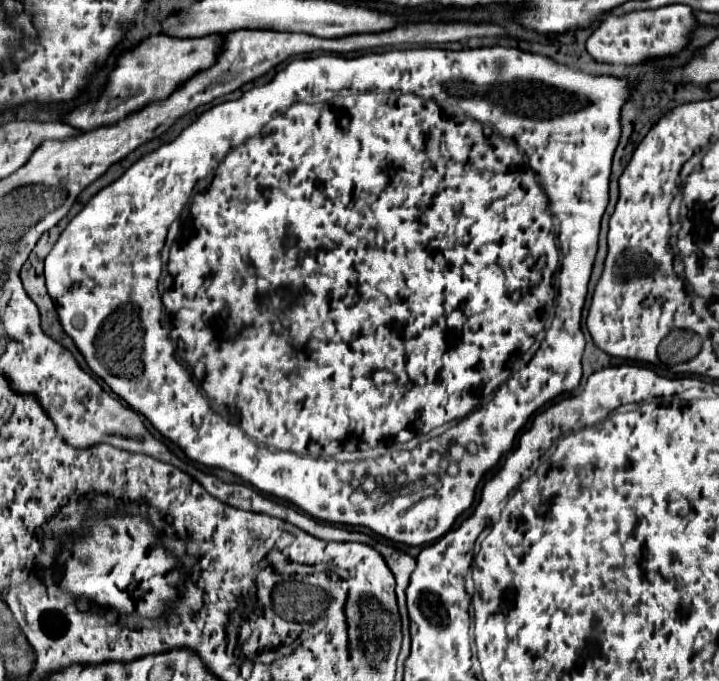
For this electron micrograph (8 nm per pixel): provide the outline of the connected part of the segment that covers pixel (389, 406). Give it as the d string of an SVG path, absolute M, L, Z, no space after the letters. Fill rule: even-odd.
M496 46L496 48L476 48L476 50L458 50L458 52L454 52L454 50L440 50L440 48L434 48L434 47L428 47L428 48L412 48L412 49L406 49L406 50L392 50L392 52L384 52L384 54L362 54L362 56L356 56L356 58L344 58L344 56L334 56L334 54L324 54L324 56L316 56L316 58L298 58L298 60L292 60L292 62L290 62L290 64L288 64L288 66L286 66L286 68L282 68L282 70L280 70L280 72L278 72L278 74L276 74L276 76L274 76L274 80L270 80L270 82L268 82L268 84L266 84L266 86L254 86L254 88L252 88L252 90L248 90L248 92L244 92L244 94L242 94L242 96L240 96L240 98L238 98L238 100L230 100L230 102L222 102L222 104L218 104L218 106L214 106L214 108L210 108L210 110L206 110L206 112L204 112L204 114L202 114L202 116L200 116L200 118L198 118L198 120L196 120L196 122L192 122L192 124L190 124L190 126L188 126L188 128L186 128L186 130L182 130L182 134L180 134L180 136L178 136L178 138L176 138L176 140L174 140L174 142L170 142L170 144L164 144L164 146L160 146L160 148L158 148L158 150L154 150L154 152L152 152L152 154L146 154L146 156L144 156L144 158L140 158L140 160L138 160L138 162L136 162L136 164L132 164L132 166L130 166L130 168L128 168L128 170L126 170L126 172L124 172L124 174L122 174L122 176L120 176L120 178L118 178L118 180L116 180L116 182L112 182L112 184L108 184L108 186L106 186L106 188L102 188L102 190L100 190L100 192L98 192L98 194L94 194L94 196L92 196L92 198L90 198L90 200L88 200L88 204L86 204L86 206L84 206L84 208L82 208L82 210L80 210L80 214L76 214L76 216L74 216L74 218L72 218L72 220L70 220L70 224L68 224L68 226L66 226L66 230L64 230L64 232L62 232L62 234L60 234L60 238L58 238L58 242L56 242L56 244L54 244L54 248L52 248L52 250L50 250L50 254L48 254L48 256L46 256L46 268L44 268L44 276L46 276L46 288L48 288L48 294L50 294L50 296L52 296L52 300L54 300L54 306L56 306L56 310L58 310L58 316L60 316L60 322L62 322L62 328L64 328L64 330L66 330L66 334L68 334L68 336L70 336L70 338L72 338L72 340L74 340L74 344L76 344L76 348L78 348L78 350L80 350L80 352L82 352L82 356L84 356L84 360L86 360L86 364L88 364L88 366L90 366L90 370L92 370L92 372L94 372L94 374L96 374L96 376L100 376L100 378L102 378L102 380L104 380L104 382L106 382L106 384L108 384L108 386L110 386L110 388L112 388L112 392L114 392L114 394L118 394L118 396L120 396L120 398L122 398L122 400L126 400L126 402L128 402L128 404L130 404L130 408L134 408L134 410L136 410L136 412L142 412L142 414L144 414L144 416L146 416L146 418L148 418L148 420L150 420L150 422L152 422L152 426L154 426L154 428L156 428L156 430L158 430L158 432L160 432L160 434L162 434L162 436L166 436L166 438L170 438L170 440L172 440L172 442L174 442L174 444L178 444L178 446L180 446L180 448L182 448L182 450L184 450L184 452L186 452L186 456L188 456L188 458L192 458L192 460L196 460L196 462L200 462L200 464L204 464L204 466L216 466L216 468L224 468L224 470L230 470L230 472L234 472L234 474L236 474L236 476L240 476L240 478L244 478L244 480L246 480L246 482L250 482L250 484L252 484L252 486L254 486L254 488L258 488L258 490L260 490L260 492L264 492L264 494L270 494L270 496L276 496L276 498L282 498L282 500L290 500L290 502L292 502L292 504L296 504L296 506L298 506L298 508L300 508L300 510L304 510L304 512L306 512L306 514L310 514L310 516L314 516L314 518L318 518L318 520L326 520L326 522L332 522L332 524L350 524L350 526L366 526L366 528L370 528L370 530L372 530L372 532L376 532L376 534L382 534L382 536L386 536L386 538L390 538L390 540L394 540L394 542L404 542L404 544L410 544L410 546L418 546L418 544L430 544L430 542L434 542L434 540L438 540L438 538L440 538L440 536L444 536L444 534L446 534L446 532L448 532L448 530L450 530L450 528L452 528L452 524L454 524L454 520L456 520L456 518L458 518L458 516L460 516L460 514L462 514L462 512L464 512L464 510L468 510L468 508L470 508L470 506L472 506L472 502L474 502L474 492L476 492L476 486L478 486L478 482L480 482L480 478L482 478L482 476L484 476L484 472L486 472L486 470L490 470L490 468L494 468L494 466L496 466L496 462L498 462L498 460L500 460L500 458L502 458L502 454L506 454L506 452L508 452L508 450L512 450L512 446L514 446L514 438L516 438L516 434L518 434L518 432L520 432L520 428L522 428L522 426L524 426L524 424L526 424L526 422L528 422L528 418L530 418L530 416L532 416L532 414L534 414L534 412L536 412L536 410L540 410L540 408L542 408L542 406L544 406L544 404L546 404L546 402L550 402L550 400L554 400L554 398L556 398L556 396L560 396L560 394L564 394L564 392L572 392L572 390L574 390L574 388L576 388L576 386L578 386L578 384L580 384L580 378L582 378L582 366L580 366L580 358L582 358L582 352L584 352L584 334L582 334L582 330L580 330L580 316L582 316L582 306L584 306L584 298L586 298L586 286L588 286L588 280L590 280L590 272L592 272L592 264L594 264L594 256L596 256L596 250L598 250L598 232L600 232L600 218L602 218L602 214L604 214L604 210L606 210L606 204L608 204L608 178L610 178L610 166L612 166L612 156L614 156L614 150L616 150L616 144L618 144L618 138L620 138L620 108L622 108L622 104L624 104L624 102L626 102L626 98L628 98L628 84L626 84L626 80L618 80L618 78L612 78L612 76L590 76L590 74L586 74L586 72L578 72L578 70L572 70L572 68L568 68L568 66L562 66L562 64L558 64L558 62L554 62L554 60L550 60L550 58L544 58L544 56L538 56L538 54L528 54L528 52L522 52L522 50L516 50L516 48L502 48L502 46ZM342 90L352 90L352 94L348 94L348 96L338 96L338 94L342 94ZM322 92L334 92L334 96L332 96L332 98L328 98L328 100L324 100L324 96L326 96L326 94L322 94ZM514 140L516 140L516 144L518 144L518 146L520 146L520 148L524 148L524 152L526 152L526 156L528 156L528 162L530 162L530 166L528 166L528 162L526 162L526 156L524 156L524 154L522 154L522 152L520 152L520 150L518 150L518 148L516 148L516 144L514 144ZM186 204L190 204L190 208L192 208L192 224L194 224L194 238L180 238L180 240L176 240L176 242L174 242L174 246L172 246L172 250L170 250L170 258L168 258L168 264L166 264L166 270L168 270L168 276L166 276L166 280L164 280L164 308L166 308L166 316L168 316L168 328L170 328L170 332L166 332L166 330L164 330L164 326L162 326L162 322L160 322L160 318L162 318L162 298L160 298L160 292L158 292L158 280L160 280L160 276L162 276L162 258L160 258L160 252L162 252L162 248L164 248L164 242L166 242L166 232L168 232L168 226L170 226L170 224L172 224L172 222L174 222L174 220L176 220L176 218L178 218L178 216L180 216L180 212L182 212L182 210L184 210L184 206L186 206ZM552 214L554 214L554 216L556 216L556 218L558 218L558 220L560 220L560 232L558 232L558 240L560 240L560 250L562 250L562 260L560 260L560 254L558 254L558 248L556 248L556 240L554 240L554 224L552 224ZM552 308L554 308L554 316L556 316L556 318L554 318L554 320L552 320L552 324L550 324L550 328L548 328L548 330L546 330L546 338L544 338L544 340L542 340L542 344L540 344L540 348L538 348L538 350L536 350L536 352L534 352L534 356L532 356L532 360L530 360L530 362L528 362L528 364L526 364L526 366L522 366L522 368L520 368L520 370L516 370L516 372L512 372L512 362L514 362L514 360L516 360L516 358L518 358L518 356L520 356L520 354L522 354L522 352L526 352L526 350L528 350L528 348L530 348L530 346L532 346L532 344L534 344L534 336L536 336L536 334L538 334L538 332L542 332L542 330L544 330L544 324L546 324L546 314L548 314L548 312L550 312L550 310L552 310ZM138 340L142 340L142 348L132 348L132 346L134 346L134 342L138 342ZM470 412L474 412L474 422L472 422L472 424L474 424L474 442L476 442L476 452L474 452L474 454L464 454L464 456L462 456L462 460L460 460L460 462L458 462L458 474L456 474L456 476L450 476L450 474L442 474L442 476L436 476L436 478L434 478L434 476L432 476L432 478L424 478L424 477L427 477L427 476L430 476L430 475L433 475L433 474L437 474L437 473L438 473L438 472L439 472L439 469L440 469L440 459L441 459L441 457L442 457L442 456L441 456L441 452L440 452L440 451L439 451L439 450L423 450L423 446L422 446L422 445L420 445L420 442L422 442L422 441L424 441L424 440L426 440L426 439L427 439L427 440L428 440L428 439L430 439L430 430L432 430L432 428L436 428L436 426L440 426L440 424L442 424L442 422L446 422L446 420L453 420L453 421L451 421L451 422L449 422L449 423L446 423L446 424L444 424L444 425L443 425L443 427L441 427L441 429L442 429L442 433L443 433L443 432L444 432L444 431L446 431L446 430L447 430L447 429L449 429L449 428L451 428L451 427L452 427L452 426L454 426L454 425L456 425L456 424L457 424L457 422L458 422L458 418L466 418L466 416L468 416L468 414L470 414ZM376 458L382 458L382 464L380 464L380 470L396 470L396 475L398 475L398 468L401 468L401 469L403 469L403 472L404 472L404 473L405 473L405 474L406 474L406 478L408 478L408 482L409 482L409 483L410 483L410 481L411 481L411 482L413 482L413 481L416 481L416 482L438 482L438 484L436 484L436 490L434 490L434 492L432 492L432 494L430 494L430 496L426 496L426 498L422 498L422 500L418 500L418 502L414 502L414 504L412 504L412 506L410 506L410 508L406 508L406 510L402 510L402 502L392 502L392 498L394 498L394 496L396 496L396 494L400 494L400 492L402 492L402 488L400 488L400 490L394 490L394 492L392 492L392 490L374 490L374 492L366 492L366 490L364 490L364 488L362 488L362 484L364 484L364 482L366 482L366 480L372 480L372 478L374 478L374 480L376 480L376 476L374 476L374 474L376 474L376 462L374 462L374 460L376 460Z

